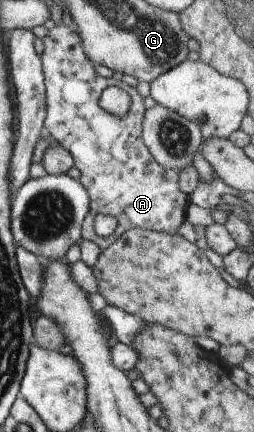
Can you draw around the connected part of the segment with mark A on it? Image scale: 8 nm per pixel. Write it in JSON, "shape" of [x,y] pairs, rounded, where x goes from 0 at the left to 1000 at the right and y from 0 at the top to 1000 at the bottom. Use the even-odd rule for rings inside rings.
{"shape":[[[213,58],[161,93],[173,106],[157,130],[177,199],[173,306],[276,354],[287,384],[315,400],[307,419],[350,454],[319,551],[402,579],[512,530],[693,542],[701,523],[728,509],[724,479],[740,463],[701,431],[705,398],[657,396],[622,382],[559,329],[563,227],[484,188],[394,178],[319,113],[307,81],[260,58]],[[433,199],[488,208],[512,225],[508,257],[480,273],[409,259],[386,245],[394,215]],[[378,495],[457,509],[457,528],[433,546],[386,551],[370,542],[362,509]]]}

